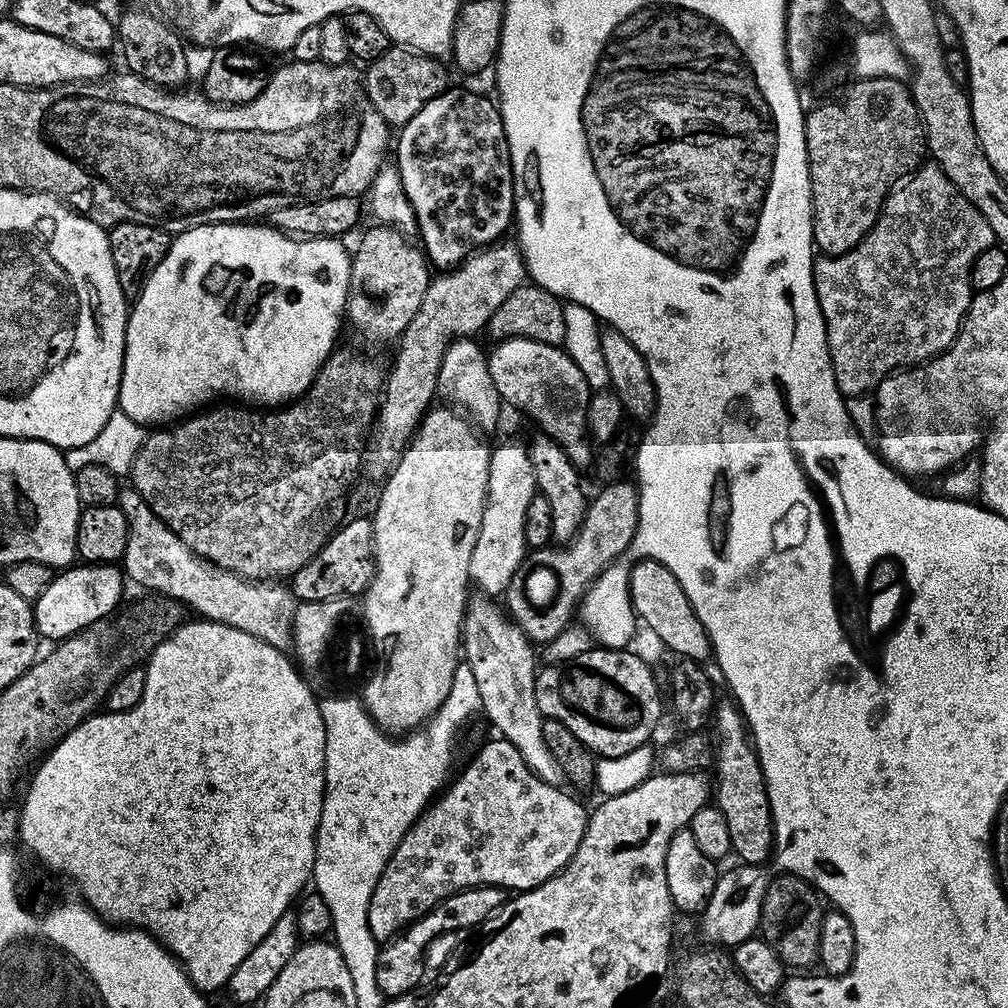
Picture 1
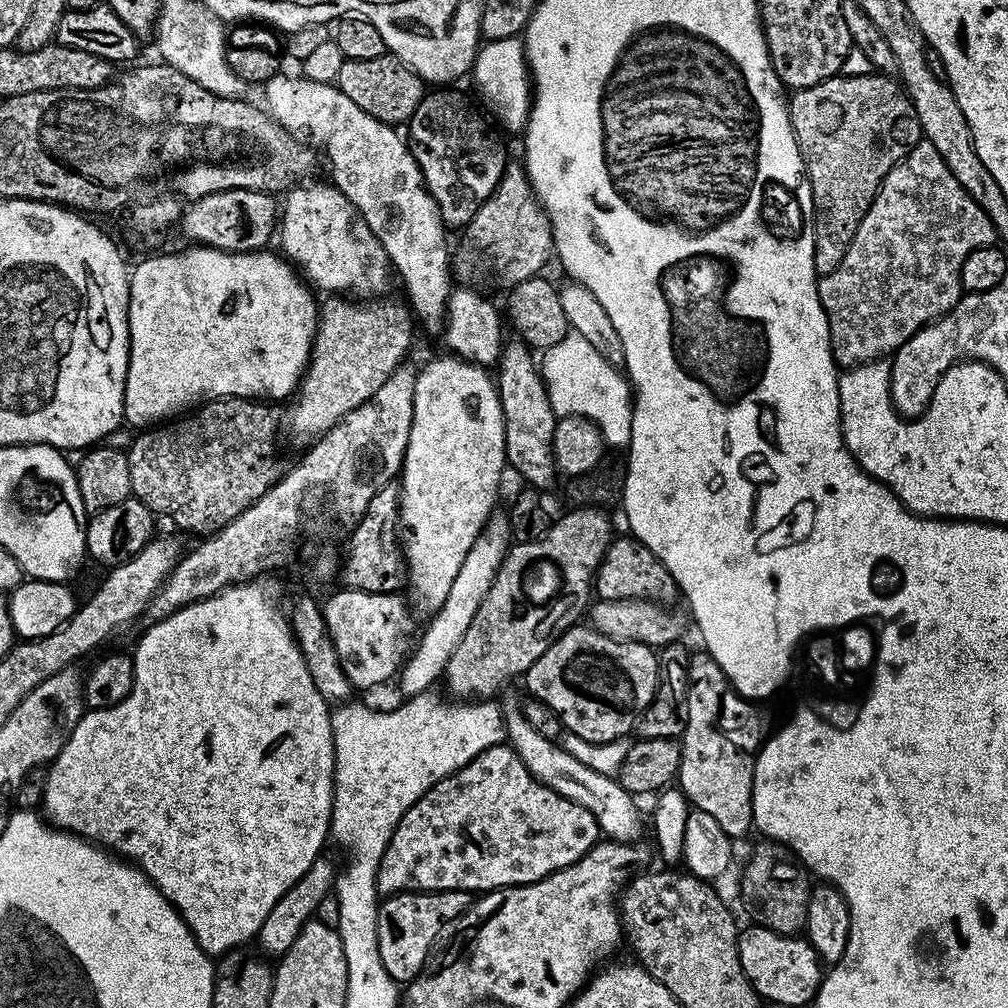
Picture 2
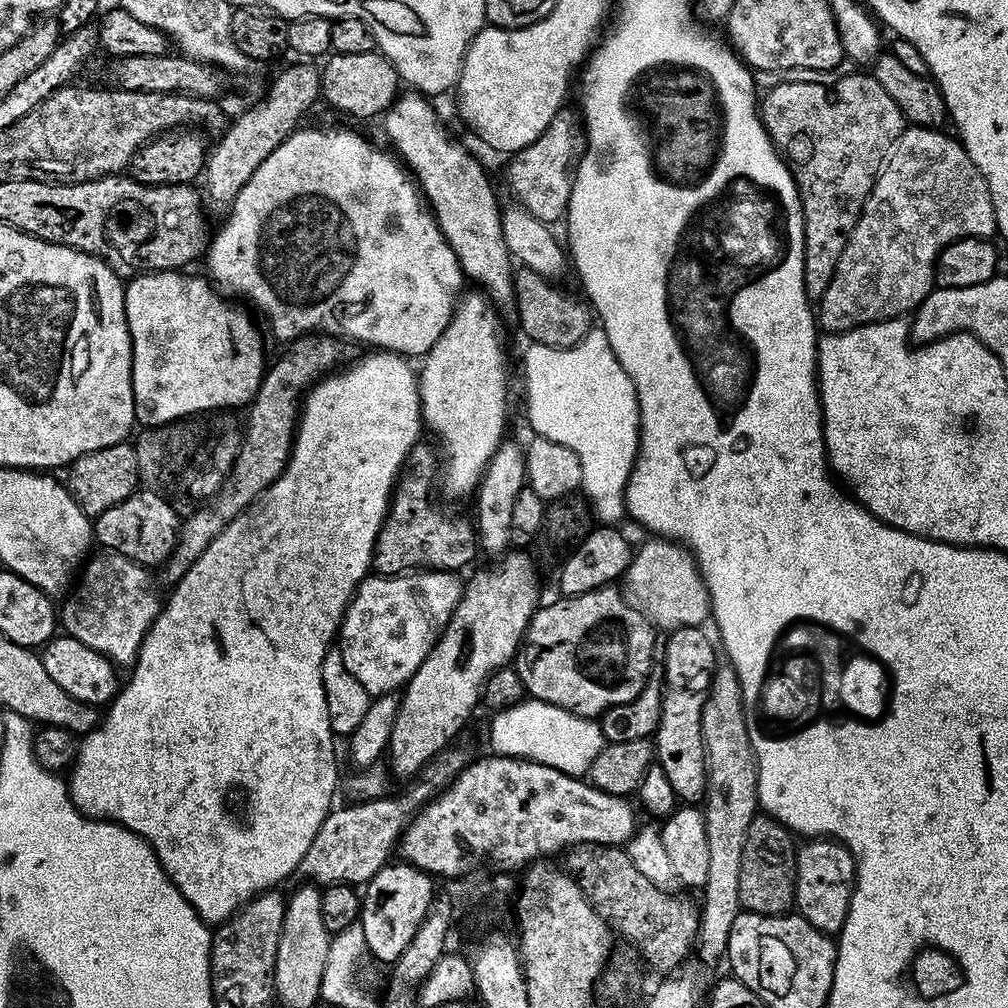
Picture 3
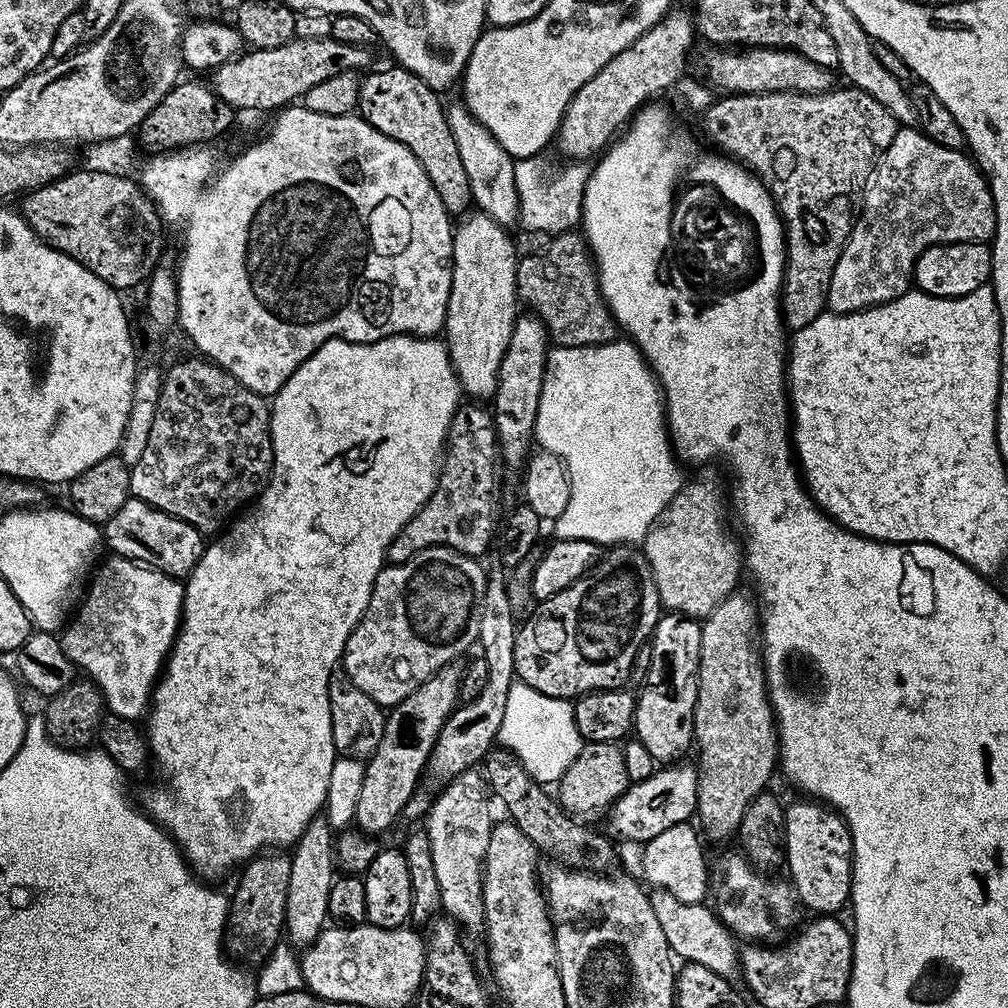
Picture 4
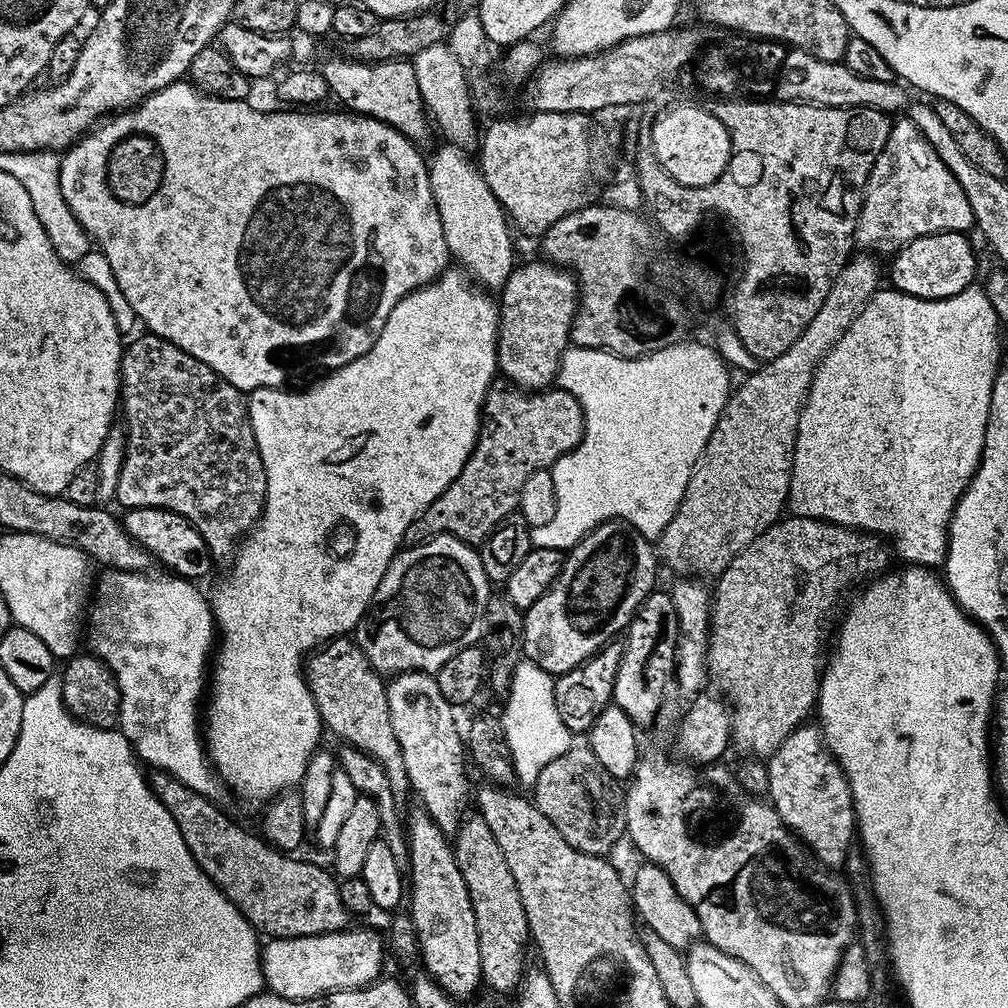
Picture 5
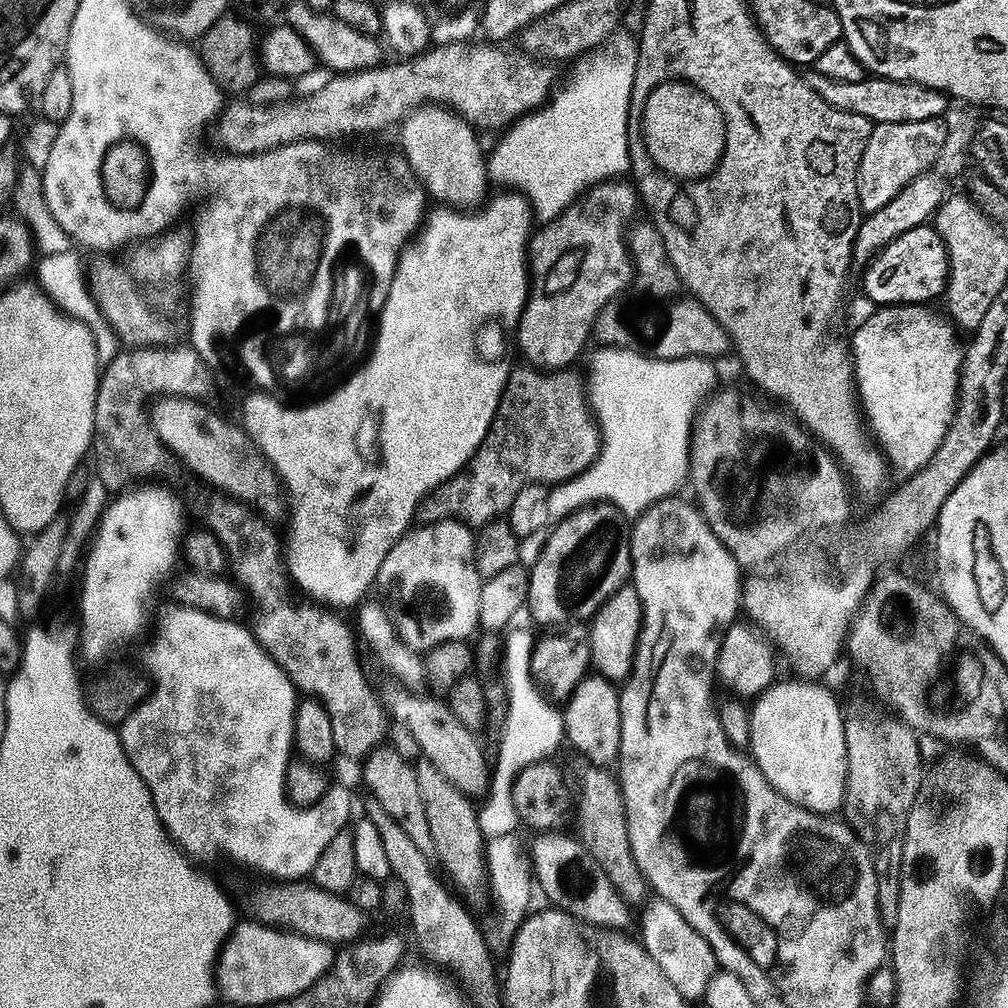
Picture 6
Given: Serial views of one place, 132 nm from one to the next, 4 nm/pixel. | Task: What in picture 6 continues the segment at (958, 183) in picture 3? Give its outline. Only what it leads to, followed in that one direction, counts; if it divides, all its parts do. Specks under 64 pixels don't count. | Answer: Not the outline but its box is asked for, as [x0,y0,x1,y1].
[856,119,949,213]

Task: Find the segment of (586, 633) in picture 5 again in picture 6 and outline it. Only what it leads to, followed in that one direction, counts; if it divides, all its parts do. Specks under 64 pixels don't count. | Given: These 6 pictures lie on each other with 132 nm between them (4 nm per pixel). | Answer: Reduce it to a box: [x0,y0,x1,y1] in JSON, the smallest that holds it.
[527,502,632,626]

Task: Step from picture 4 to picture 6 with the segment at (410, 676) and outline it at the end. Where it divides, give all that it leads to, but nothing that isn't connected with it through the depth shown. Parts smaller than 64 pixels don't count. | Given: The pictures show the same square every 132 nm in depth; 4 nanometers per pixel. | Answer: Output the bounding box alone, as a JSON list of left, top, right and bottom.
[375,520,482,654]

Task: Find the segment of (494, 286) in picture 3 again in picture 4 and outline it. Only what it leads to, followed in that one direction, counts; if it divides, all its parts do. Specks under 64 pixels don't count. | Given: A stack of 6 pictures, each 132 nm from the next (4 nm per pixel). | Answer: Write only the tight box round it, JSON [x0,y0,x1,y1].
[359,67,473,213]

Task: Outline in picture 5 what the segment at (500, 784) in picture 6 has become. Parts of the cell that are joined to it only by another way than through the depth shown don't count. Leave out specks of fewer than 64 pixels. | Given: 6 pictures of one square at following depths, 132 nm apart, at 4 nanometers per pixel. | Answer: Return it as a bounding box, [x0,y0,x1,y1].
[501,659,573,785]

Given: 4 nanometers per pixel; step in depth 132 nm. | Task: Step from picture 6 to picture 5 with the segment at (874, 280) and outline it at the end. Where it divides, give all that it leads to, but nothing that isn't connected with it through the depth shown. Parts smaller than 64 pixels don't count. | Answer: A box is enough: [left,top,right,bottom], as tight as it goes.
[891,232,976,300]

